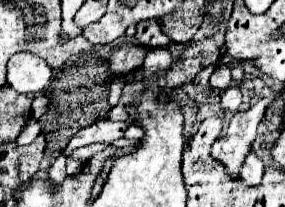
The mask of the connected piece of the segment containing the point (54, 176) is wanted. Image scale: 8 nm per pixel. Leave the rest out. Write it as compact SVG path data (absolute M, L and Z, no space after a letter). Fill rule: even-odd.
M59 155L59 157L55 159L55 163L49 167L49 179L53 181L55 187L61 185L61 181L65 181L65 177L67 177L65 161L67 161L67 157L65 157L65 155Z

